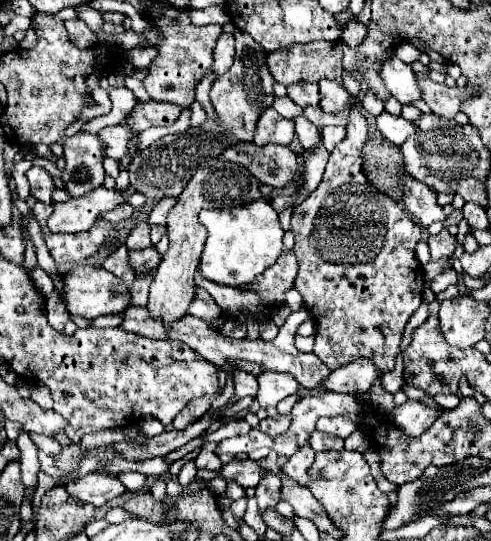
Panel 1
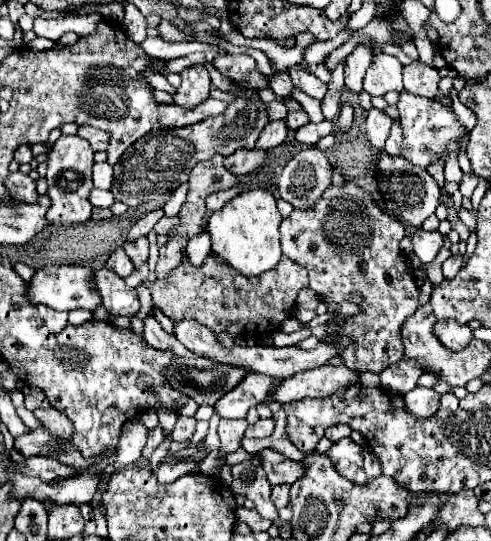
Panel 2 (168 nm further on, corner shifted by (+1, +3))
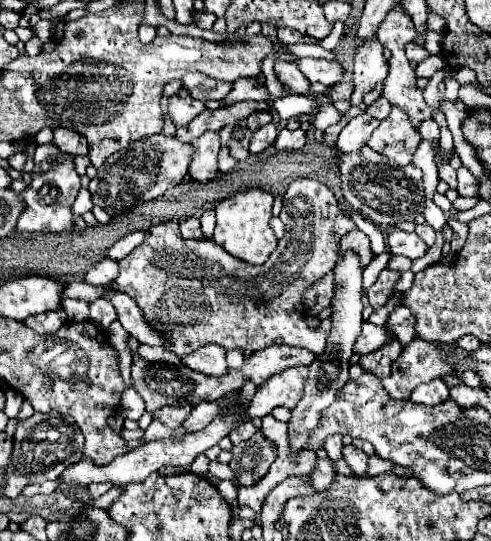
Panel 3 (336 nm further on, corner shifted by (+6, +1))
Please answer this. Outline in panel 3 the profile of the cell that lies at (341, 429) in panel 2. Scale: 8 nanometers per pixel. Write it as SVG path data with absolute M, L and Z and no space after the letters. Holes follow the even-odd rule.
M334 434L334 436L326 438L324 450L328 452L328 458L330 460L340 460L342 458L342 436L340 434Z

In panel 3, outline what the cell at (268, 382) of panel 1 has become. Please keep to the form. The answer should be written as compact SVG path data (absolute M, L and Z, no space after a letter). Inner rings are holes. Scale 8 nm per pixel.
M202 402L198 406L194 406L194 410L190 412L190 416L184 420L182 428L188 432L198 432L204 430L206 424L210 424L210 420L214 420L214 416L222 414L222 406L218 402Z

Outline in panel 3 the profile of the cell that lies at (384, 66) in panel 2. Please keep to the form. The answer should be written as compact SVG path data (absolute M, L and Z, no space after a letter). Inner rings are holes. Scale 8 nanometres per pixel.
M378 38L366 40L356 52L354 52L354 72L352 80L356 82L356 90L350 98L352 106L358 106L362 102L362 96L370 92L378 82L382 82L388 74L388 62L382 56L382 44Z

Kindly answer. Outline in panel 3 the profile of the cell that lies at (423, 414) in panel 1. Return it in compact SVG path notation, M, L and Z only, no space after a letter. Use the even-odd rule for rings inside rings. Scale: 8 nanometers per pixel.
M440 378L418 386L418 390L414 390L412 394L412 402L424 404L424 406L434 406L436 402L444 402L446 398L448 398L448 386Z

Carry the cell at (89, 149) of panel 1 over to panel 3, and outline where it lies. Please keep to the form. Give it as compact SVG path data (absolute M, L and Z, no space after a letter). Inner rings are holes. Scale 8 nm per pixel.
M44 144L36 148L34 154L34 172L32 182L24 192L18 194L20 202L24 202L24 212L20 214L16 222L16 230L22 232L80 232L86 228L86 222L82 216L76 216L72 212L72 204L76 200L76 194L80 190L80 176L74 170L74 160L68 158L62 150L58 150L52 144ZM44 158L54 158L54 166L44 172Z

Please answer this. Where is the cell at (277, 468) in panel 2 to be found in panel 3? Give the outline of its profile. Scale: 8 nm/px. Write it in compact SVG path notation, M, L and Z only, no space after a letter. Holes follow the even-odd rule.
M328 458L326 460L318 460L316 470L310 476L312 476L312 486L316 490L326 490L334 482L334 476L336 476L334 462L328 460Z

